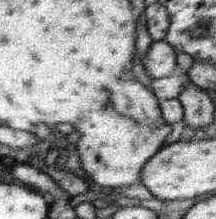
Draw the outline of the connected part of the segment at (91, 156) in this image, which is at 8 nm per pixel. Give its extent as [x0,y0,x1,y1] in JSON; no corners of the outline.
[74,109,172,187]

